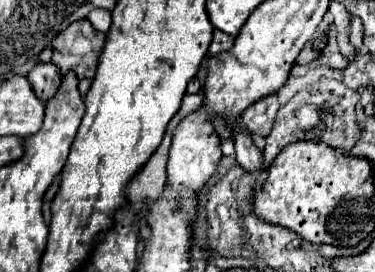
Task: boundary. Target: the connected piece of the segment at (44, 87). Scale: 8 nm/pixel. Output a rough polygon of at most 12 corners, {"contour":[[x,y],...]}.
{"contour":[[36,64],[28,74],[34,94],[46,102],[60,88],[60,70]]}

